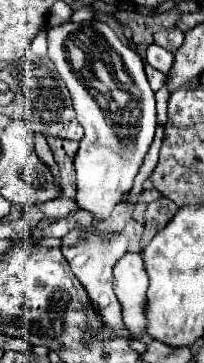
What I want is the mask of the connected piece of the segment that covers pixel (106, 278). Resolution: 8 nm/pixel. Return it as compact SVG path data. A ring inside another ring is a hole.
M72 229L64 239L62 239L62 253L66 257L66 261L70 263L74 275L78 277L78 281L82 283L82 287L86 289L92 307L96 309L96 313L100 315L100 329L94 333L94 337L98 341L110 341L116 337L132 337L128 327L122 321L122 305L114 295L112 289L112 269L116 265L116 261L120 259L120 255L124 255L128 251L128 237L124 237L122 233L118 233L110 243L104 241L104 233L100 231L82 231L82 229Z

